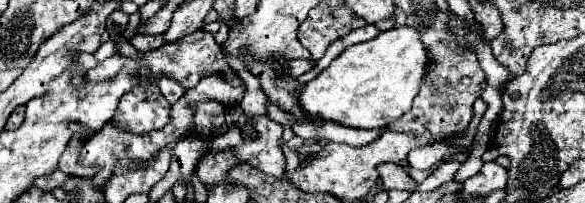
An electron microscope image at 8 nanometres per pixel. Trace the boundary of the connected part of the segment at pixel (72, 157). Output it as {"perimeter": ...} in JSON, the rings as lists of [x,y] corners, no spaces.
{"perimeter":[[[75,137],[71,141],[71,145],[63,151],[61,159],[59,159],[59,169],[67,175],[79,175],[79,177],[93,177],[95,175],[95,167],[83,167],[79,163],[79,151],[81,151],[81,145],[79,145],[79,139]]]}

